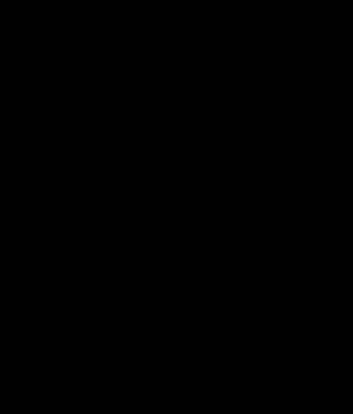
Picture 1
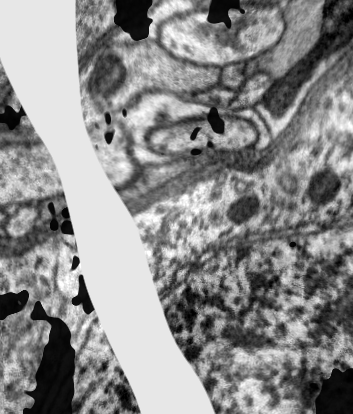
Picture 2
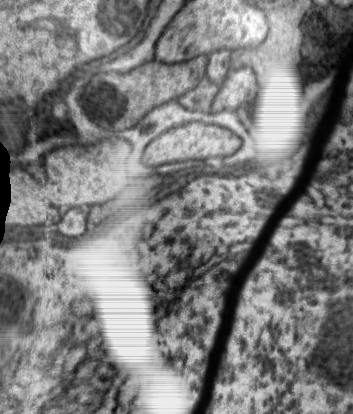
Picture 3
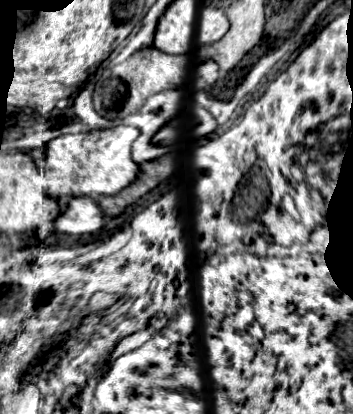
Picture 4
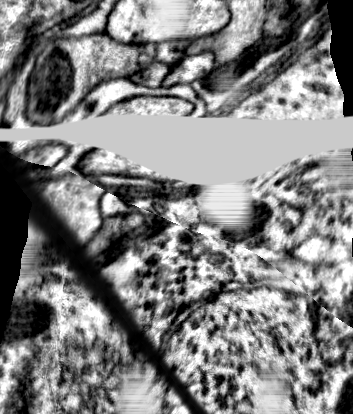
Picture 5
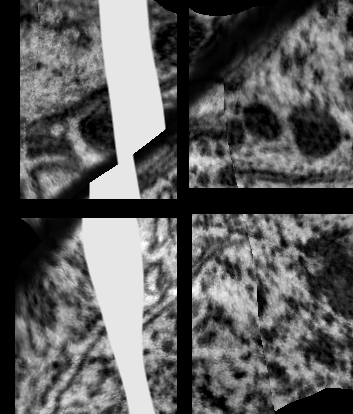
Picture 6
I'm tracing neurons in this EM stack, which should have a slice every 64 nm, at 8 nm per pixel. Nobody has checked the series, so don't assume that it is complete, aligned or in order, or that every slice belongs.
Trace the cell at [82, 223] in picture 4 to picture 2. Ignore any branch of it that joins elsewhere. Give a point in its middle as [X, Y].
[23, 224]

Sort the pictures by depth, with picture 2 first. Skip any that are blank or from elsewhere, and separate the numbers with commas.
2, 6, 3, 5, 4

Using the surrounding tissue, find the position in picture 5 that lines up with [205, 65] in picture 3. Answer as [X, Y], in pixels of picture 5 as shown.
[156, 52]

